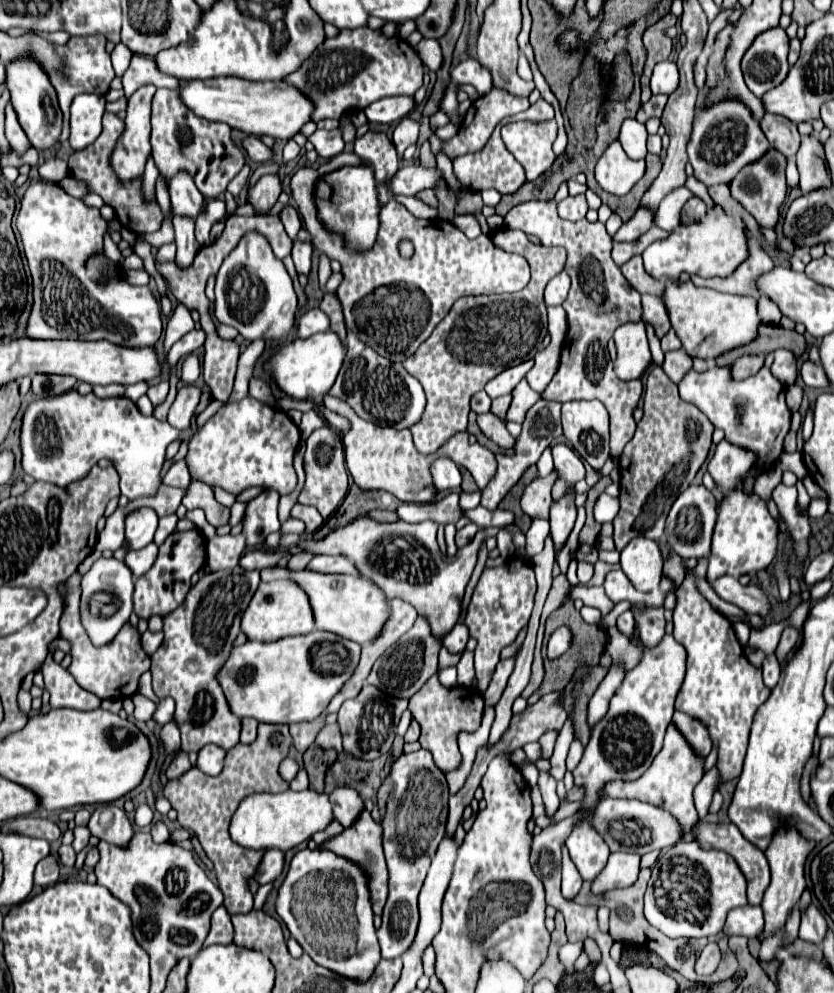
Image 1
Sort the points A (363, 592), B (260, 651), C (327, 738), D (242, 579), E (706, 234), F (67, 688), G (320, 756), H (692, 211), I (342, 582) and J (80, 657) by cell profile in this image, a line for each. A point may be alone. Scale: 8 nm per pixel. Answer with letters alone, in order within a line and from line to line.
A I
B
C
D
E
F
G
H
J

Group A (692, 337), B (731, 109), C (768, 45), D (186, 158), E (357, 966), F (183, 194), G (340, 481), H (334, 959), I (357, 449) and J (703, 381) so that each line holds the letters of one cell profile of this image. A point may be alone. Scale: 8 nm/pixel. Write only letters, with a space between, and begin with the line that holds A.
A
B
C
D
E H
F
G
I
J

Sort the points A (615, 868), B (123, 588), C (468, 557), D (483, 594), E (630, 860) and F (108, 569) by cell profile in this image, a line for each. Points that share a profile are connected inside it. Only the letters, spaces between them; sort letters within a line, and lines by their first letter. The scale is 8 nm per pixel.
A E
B F
C
D

